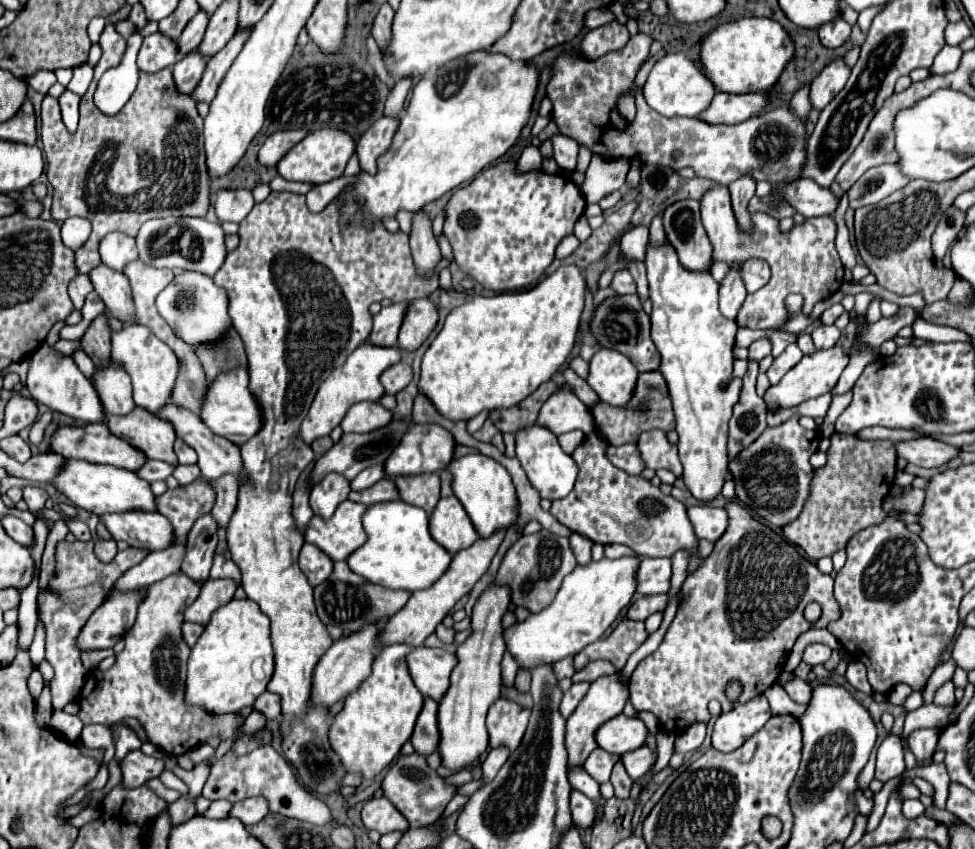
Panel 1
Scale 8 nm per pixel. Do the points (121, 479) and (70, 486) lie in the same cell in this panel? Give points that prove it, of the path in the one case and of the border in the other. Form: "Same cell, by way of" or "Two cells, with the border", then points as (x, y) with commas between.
Same cell, by way of (105, 496), (82, 496)

